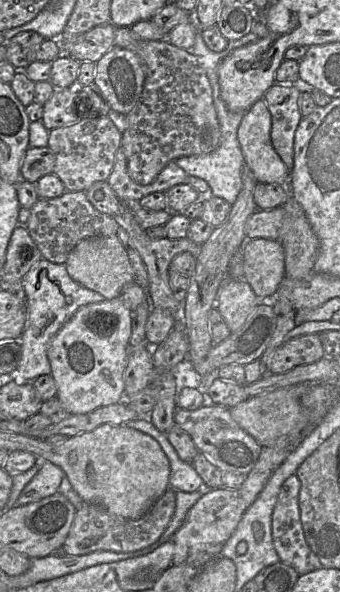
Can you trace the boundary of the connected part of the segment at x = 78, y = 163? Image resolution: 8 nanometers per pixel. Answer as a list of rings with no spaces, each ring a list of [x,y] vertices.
[[[108,115],[82,119],[49,131],[48,147],[55,155],[52,174],[57,175],[67,191],[86,191],[93,183],[106,181],[113,169],[122,133]]]

